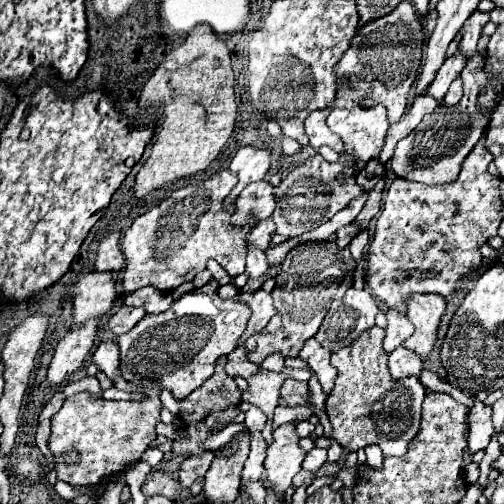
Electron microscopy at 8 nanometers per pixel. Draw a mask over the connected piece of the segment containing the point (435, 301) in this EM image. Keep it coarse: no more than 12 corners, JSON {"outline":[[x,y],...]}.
{"outline":[[436,293],[408,297],[416,331],[402,345],[426,359],[446,301]]}

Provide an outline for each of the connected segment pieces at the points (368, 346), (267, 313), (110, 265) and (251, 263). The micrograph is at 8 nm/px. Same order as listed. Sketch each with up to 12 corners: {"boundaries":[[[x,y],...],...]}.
{"boundaries":[[[374,325],[332,353],[334,439],[404,455],[426,389],[394,379]],[[264,289],[240,293],[238,301],[252,309],[240,347],[250,335],[260,333],[276,315],[270,293]],[[120,233],[108,235],[96,253],[98,271],[120,271]],[[246,245],[246,273],[258,279],[268,269],[266,253]]]}

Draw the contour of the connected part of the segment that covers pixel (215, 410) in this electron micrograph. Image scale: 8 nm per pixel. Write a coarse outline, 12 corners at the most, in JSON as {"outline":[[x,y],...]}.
{"outline":[[224,373],[214,375],[180,401],[188,439],[172,453],[206,453],[208,429],[238,415],[240,389]]}

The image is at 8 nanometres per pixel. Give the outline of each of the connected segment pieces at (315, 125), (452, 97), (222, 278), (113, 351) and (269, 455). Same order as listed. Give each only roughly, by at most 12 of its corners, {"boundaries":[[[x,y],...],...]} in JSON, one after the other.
{"boundaries":[[[314,111],[304,123],[314,149],[328,145],[344,151],[342,139],[326,125],[328,111]],[[460,77],[452,81],[448,93],[442,97],[444,105],[458,103],[462,95]],[[214,259],[208,260],[206,269],[222,286],[231,282],[231,277]],[[102,341],[92,355],[100,371],[114,379],[120,353],[116,341]],[[282,425],[266,447],[264,469],[280,497],[306,453],[296,425]]]}

